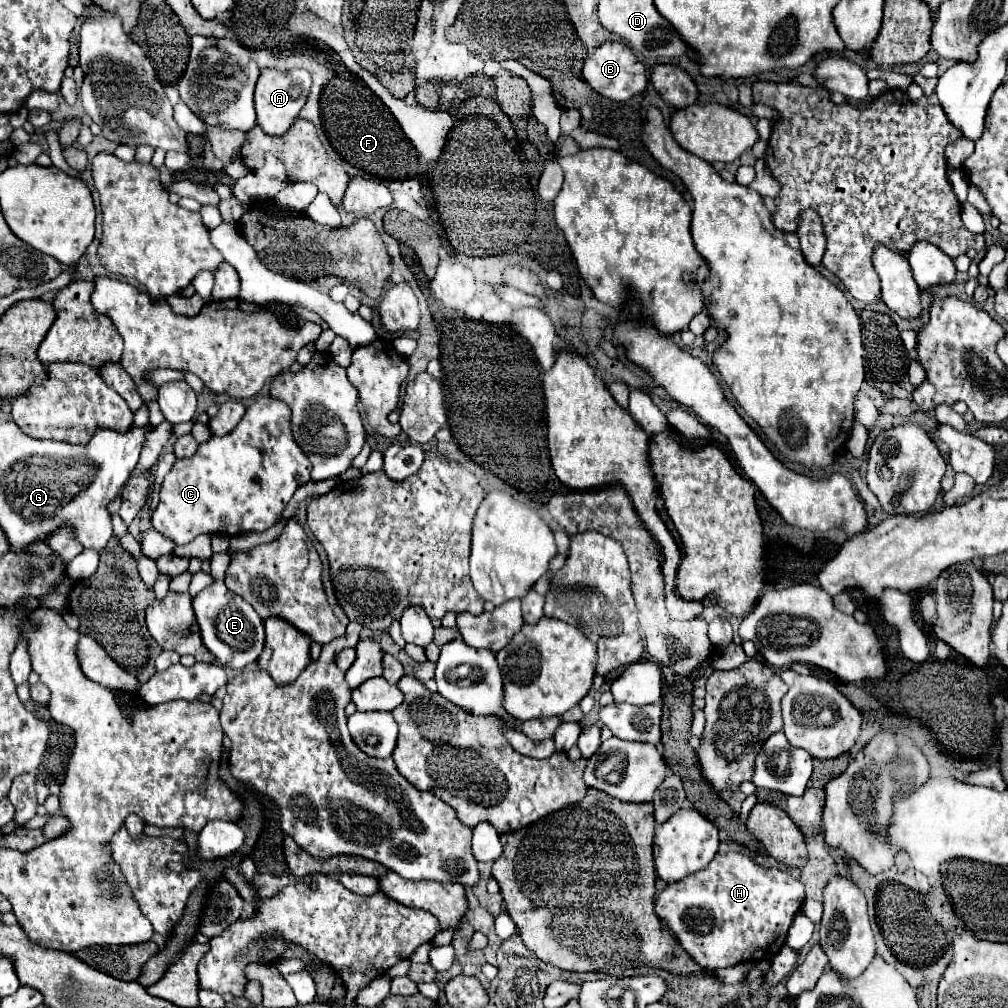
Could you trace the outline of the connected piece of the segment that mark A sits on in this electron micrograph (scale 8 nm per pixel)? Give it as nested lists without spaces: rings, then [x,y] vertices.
[[[264,68],[260,78],[258,78],[256,94],[254,94],[258,126],[270,136],[286,134],[288,128],[298,118],[302,106],[306,104],[306,98],[310,94],[310,86],[312,86],[312,78],[310,78],[308,70],[296,68],[296,70],[290,70],[290,72],[280,72],[280,70],[274,70],[274,68]]]

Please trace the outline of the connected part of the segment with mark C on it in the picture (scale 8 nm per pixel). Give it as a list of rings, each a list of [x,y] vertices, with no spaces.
[[[258,396],[256,402],[246,410],[240,424],[224,438],[212,436],[208,442],[200,444],[196,456],[176,460],[172,470],[164,476],[160,486],[160,502],[154,512],[154,528],[164,536],[172,538],[176,544],[188,544],[200,534],[228,534],[236,536],[240,532],[262,532],[274,526],[294,492],[310,480],[312,464],[300,446],[294,444],[290,432],[290,414],[284,402],[276,402],[270,396]]]

